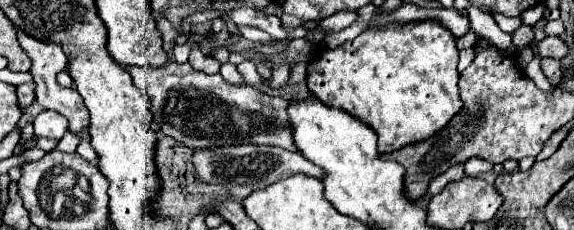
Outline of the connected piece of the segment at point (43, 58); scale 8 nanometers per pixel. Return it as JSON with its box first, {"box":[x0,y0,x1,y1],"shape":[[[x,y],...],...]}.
{"box":[17,31,89,133],"shape":[[[17,31],[17,37],[19,37],[19,45],[27,51],[27,55],[33,59],[33,67],[31,67],[31,73],[35,77],[35,93],[37,93],[37,103],[43,107],[43,109],[51,109],[51,111],[59,111],[63,117],[67,117],[69,121],[69,131],[77,133],[81,131],[83,127],[87,127],[89,123],[89,115],[87,115],[87,109],[83,107],[83,99],[81,95],[75,91],[75,89],[63,89],[61,85],[57,85],[55,81],[55,75],[59,71],[65,69],[67,65],[67,55],[61,51],[61,47],[57,43],[43,43],[39,39],[31,39],[31,35],[27,35],[25,31]]]}

